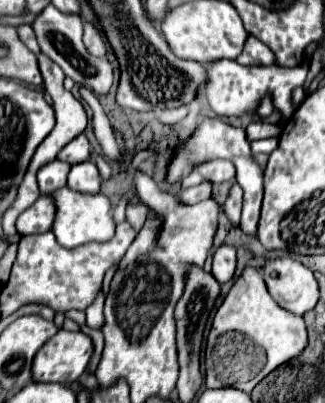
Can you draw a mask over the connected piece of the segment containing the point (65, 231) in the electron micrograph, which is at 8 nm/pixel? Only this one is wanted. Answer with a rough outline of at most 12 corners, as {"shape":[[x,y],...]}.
{"shape":[[54,194],[52,232],[66,248],[116,234],[104,194]]}

